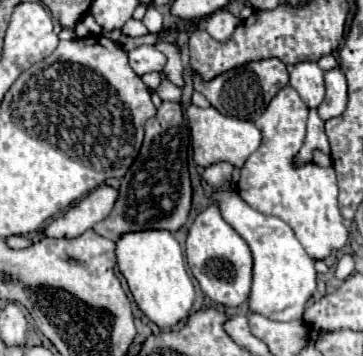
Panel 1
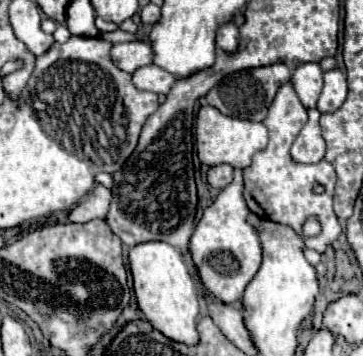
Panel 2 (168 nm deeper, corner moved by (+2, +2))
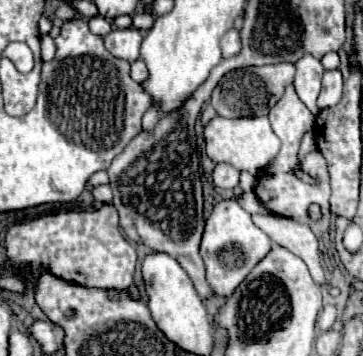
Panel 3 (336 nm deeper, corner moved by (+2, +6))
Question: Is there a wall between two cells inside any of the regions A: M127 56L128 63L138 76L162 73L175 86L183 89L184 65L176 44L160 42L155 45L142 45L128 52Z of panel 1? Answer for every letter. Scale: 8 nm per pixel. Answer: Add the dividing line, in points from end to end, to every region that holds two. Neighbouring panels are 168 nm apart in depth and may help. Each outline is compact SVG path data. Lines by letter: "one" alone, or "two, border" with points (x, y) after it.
A: two, border (155, 45), (165, 56), (166, 60), (161, 70), (162, 72)

